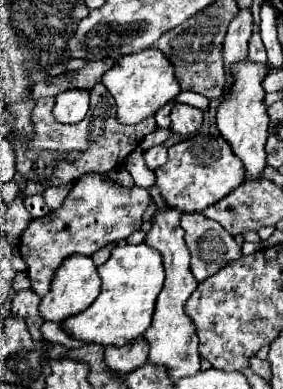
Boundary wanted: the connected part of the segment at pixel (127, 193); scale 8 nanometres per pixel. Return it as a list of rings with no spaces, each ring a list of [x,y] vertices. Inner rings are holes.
[[[88,172],[78,178],[60,212],[54,210],[42,218],[32,220],[20,236],[18,250],[28,266],[32,290],[44,298],[50,290],[54,272],[70,254],[94,254],[108,242],[118,242],[140,230],[142,216],[152,202],[150,188],[140,188],[136,184],[128,188],[102,176],[100,172]]]

